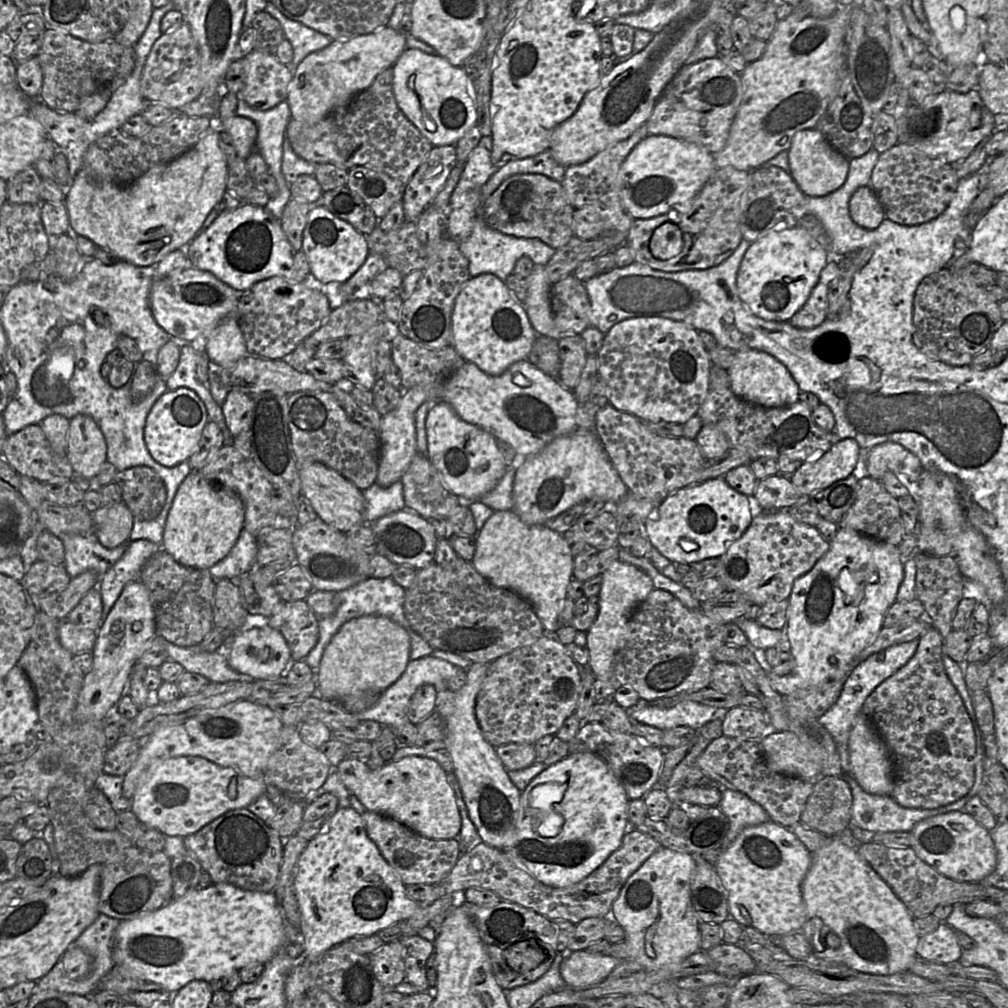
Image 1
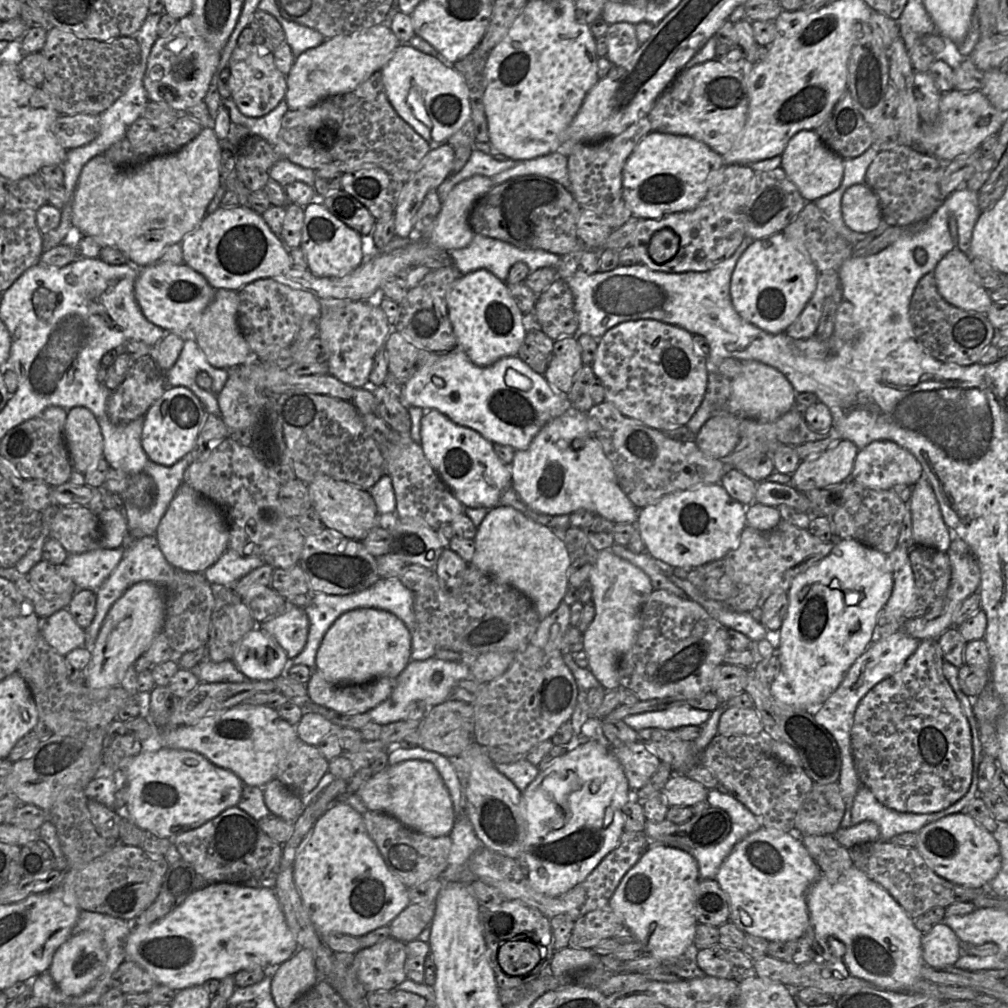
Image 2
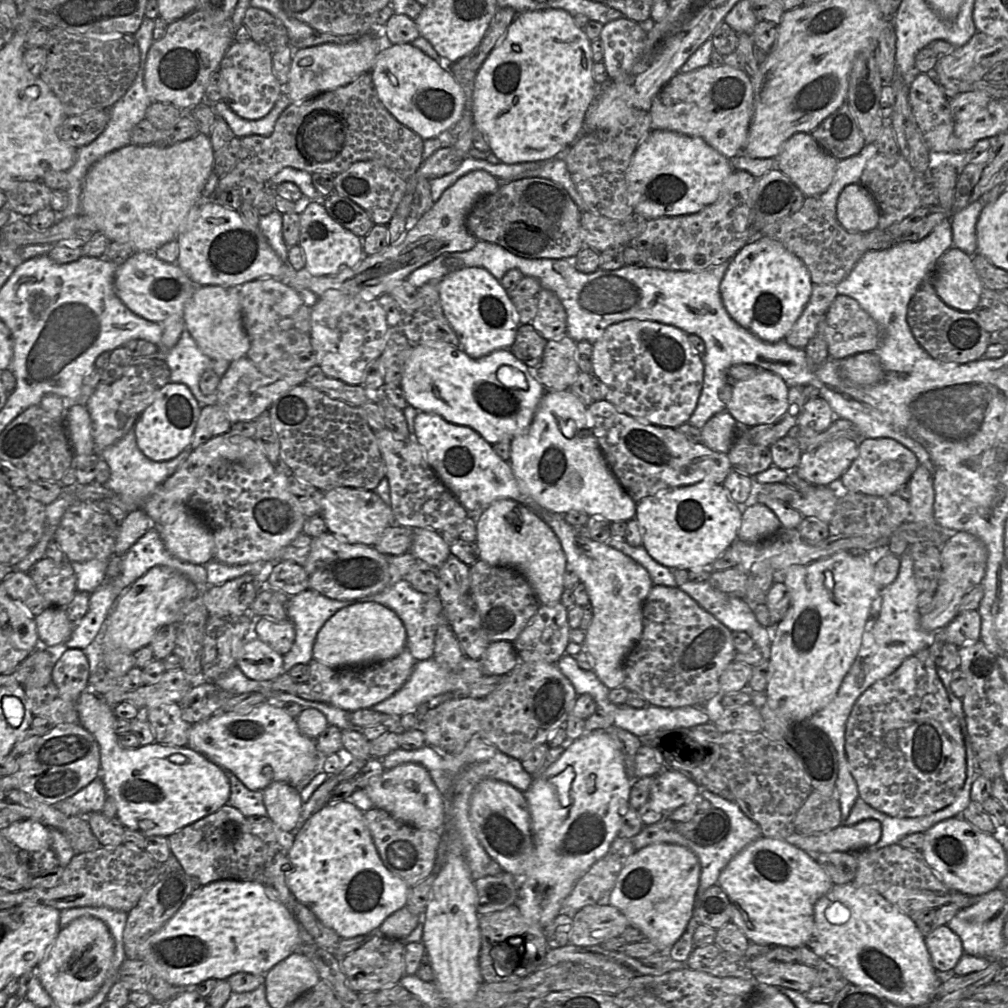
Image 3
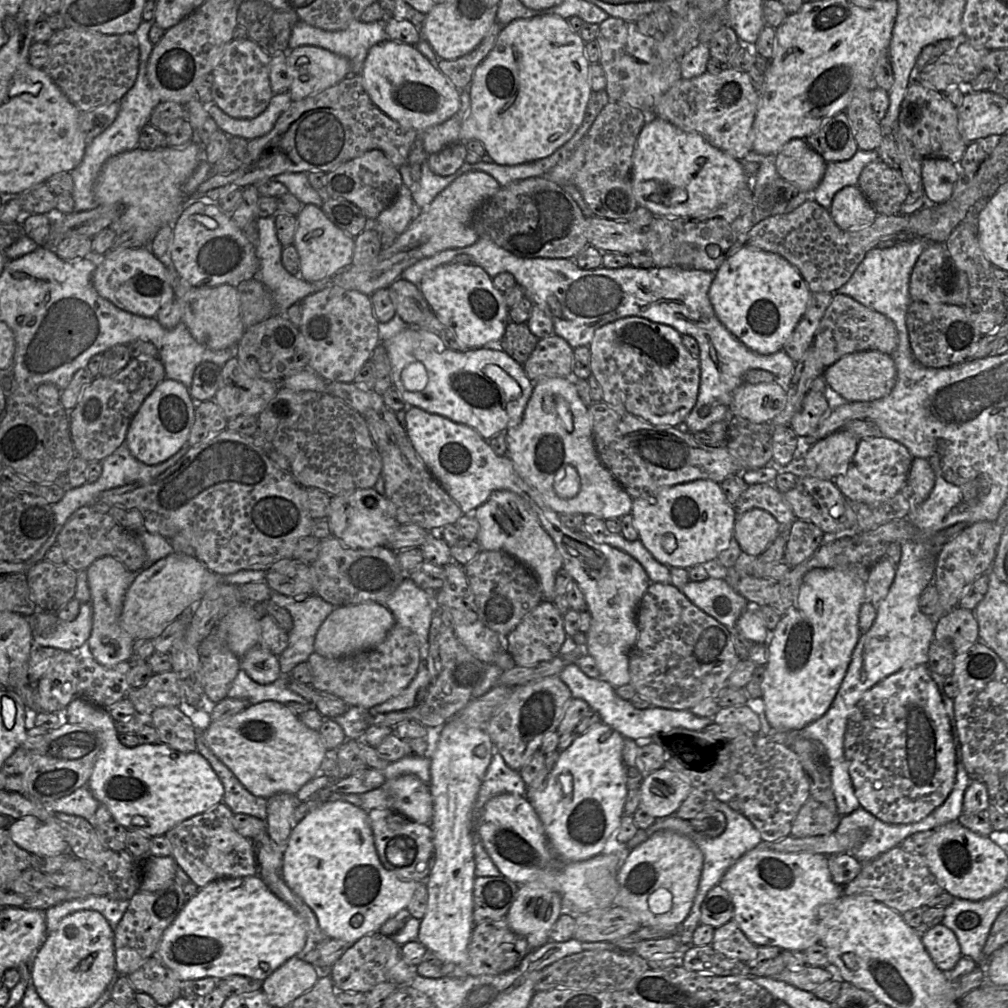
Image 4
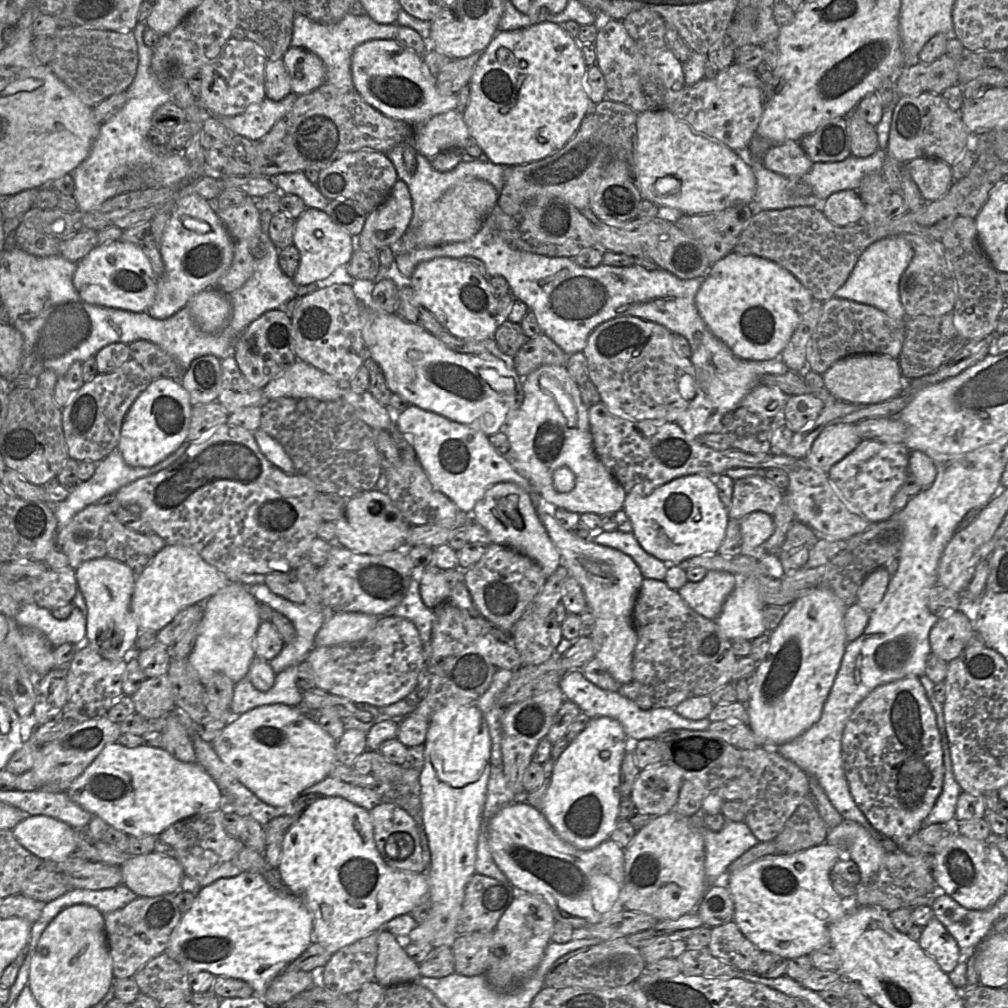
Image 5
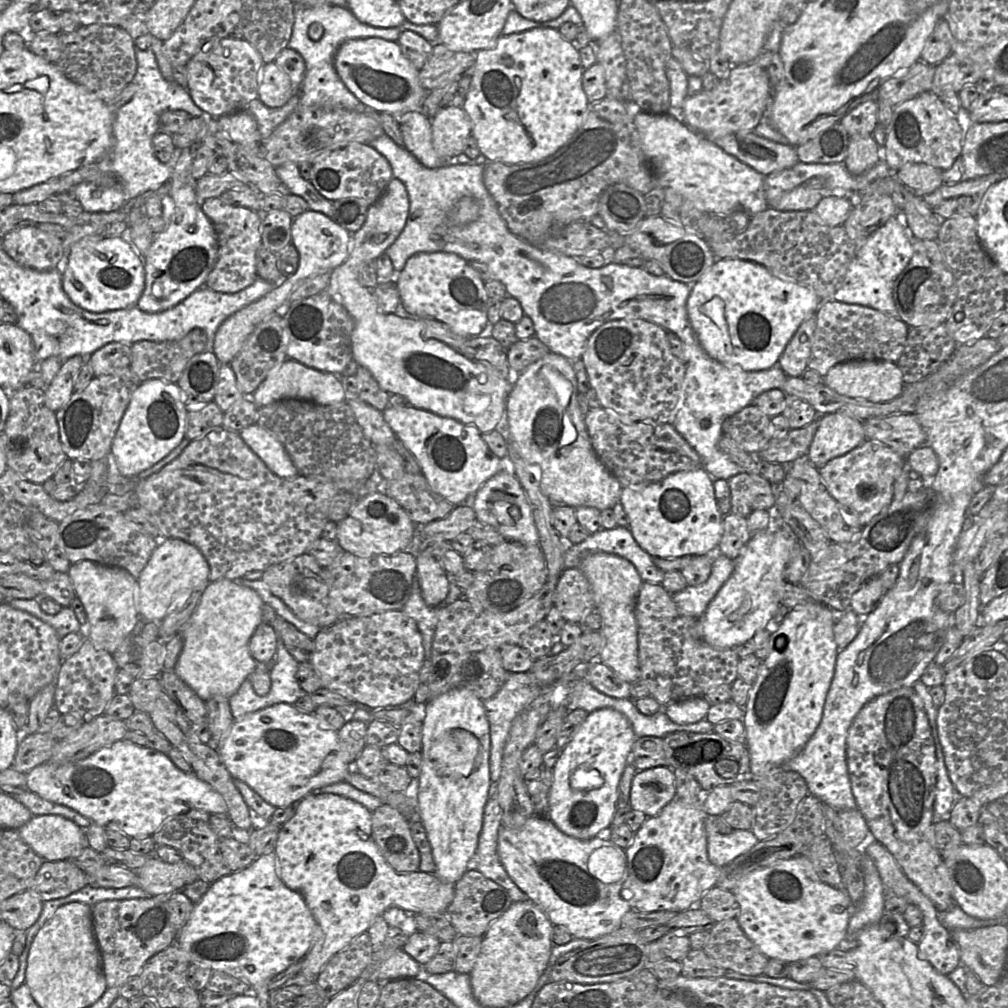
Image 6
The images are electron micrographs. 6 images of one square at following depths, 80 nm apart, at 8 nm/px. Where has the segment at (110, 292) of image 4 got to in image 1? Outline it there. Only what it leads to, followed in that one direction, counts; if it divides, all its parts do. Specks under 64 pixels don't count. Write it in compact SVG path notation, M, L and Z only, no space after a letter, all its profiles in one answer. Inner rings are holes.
M193 267L185 268L152 282L149 302L157 324L171 337L193 342L204 339L229 314L235 314L239 292L217 279L212 273Z

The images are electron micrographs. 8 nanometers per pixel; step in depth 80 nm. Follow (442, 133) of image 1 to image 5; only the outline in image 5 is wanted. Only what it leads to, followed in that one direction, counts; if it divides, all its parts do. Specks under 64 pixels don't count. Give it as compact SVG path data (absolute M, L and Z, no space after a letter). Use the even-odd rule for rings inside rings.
M372 39L359 44L351 58L354 88L369 105L393 119L420 126L433 116L457 109L458 96L441 95L434 77L413 49L397 39Z

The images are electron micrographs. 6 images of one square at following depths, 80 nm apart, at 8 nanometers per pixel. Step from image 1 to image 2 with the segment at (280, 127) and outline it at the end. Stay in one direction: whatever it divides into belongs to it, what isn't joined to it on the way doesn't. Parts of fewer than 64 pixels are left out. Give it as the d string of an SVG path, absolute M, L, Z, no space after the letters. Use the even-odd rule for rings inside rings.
M222 99L222 103L228 109L233 124L245 126L250 135L260 136L271 144L276 143L282 117L289 110L286 100L283 99L268 114L262 117L247 117L239 111L232 99Z

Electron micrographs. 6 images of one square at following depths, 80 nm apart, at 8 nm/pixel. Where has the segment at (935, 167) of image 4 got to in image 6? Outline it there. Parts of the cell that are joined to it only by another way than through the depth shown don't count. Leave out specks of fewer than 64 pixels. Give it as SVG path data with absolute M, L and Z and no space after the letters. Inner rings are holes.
M910 163L894 172L894 175L916 196L923 197L943 185L942 173L942 170L927 164Z

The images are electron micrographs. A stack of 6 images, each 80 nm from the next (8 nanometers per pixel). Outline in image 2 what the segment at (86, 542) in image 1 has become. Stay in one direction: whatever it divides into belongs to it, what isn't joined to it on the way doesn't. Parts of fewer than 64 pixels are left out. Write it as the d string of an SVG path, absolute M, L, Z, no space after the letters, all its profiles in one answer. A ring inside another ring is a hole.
M100 546L85 553L70 553L64 564L70 569L78 589L96 592L120 563L127 549L122 546L115 549Z

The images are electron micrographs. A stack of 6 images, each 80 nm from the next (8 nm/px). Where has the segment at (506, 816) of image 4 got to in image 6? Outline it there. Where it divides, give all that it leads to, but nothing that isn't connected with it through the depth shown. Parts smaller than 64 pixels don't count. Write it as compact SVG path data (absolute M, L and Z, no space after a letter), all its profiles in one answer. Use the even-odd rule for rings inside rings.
M537 814L531 816L521 827L515 829L501 826L498 832L497 852L504 868L514 883L527 894L531 901L536 903L546 913L554 926L564 926L577 939L595 940L619 929L622 927L622 917L624 914L630 911L639 900L646 897L646 892L629 876L627 857L623 848L610 839L601 839L599 837L578 839L568 836L561 832L547 816Z

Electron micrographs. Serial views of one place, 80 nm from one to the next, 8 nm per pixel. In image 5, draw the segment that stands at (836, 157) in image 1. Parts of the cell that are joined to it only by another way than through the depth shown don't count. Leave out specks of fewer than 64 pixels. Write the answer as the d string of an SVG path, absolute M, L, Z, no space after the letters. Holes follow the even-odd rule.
M788 141L769 148L762 157L762 164L766 169L789 179L800 179L814 163L799 141Z

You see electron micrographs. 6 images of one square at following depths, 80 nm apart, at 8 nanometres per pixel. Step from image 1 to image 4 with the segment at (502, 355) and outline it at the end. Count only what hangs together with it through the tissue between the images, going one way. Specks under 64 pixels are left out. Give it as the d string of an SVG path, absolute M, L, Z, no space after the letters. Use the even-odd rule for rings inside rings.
M448 263L427 272L418 285L431 310L438 319L451 328L468 349L496 345L502 339L509 321L503 292L499 291L488 273L478 265Z

